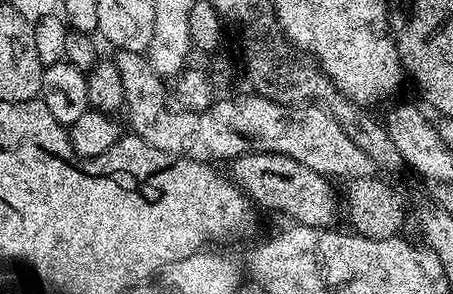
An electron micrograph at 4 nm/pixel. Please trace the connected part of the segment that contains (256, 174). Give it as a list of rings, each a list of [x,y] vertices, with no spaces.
[[[243,153],[241,157],[232,158],[230,162],[230,168],[232,168],[232,170],[230,170],[230,176],[232,180],[235,181],[236,184],[244,190],[245,194],[247,194],[247,196],[251,198],[251,200],[255,202],[257,206],[265,205],[265,207],[268,209],[282,209],[288,216],[292,217],[290,219],[295,222],[295,224],[309,225],[310,227],[318,227],[319,229],[327,229],[329,227],[335,226],[337,224],[336,220],[338,220],[339,217],[341,220],[342,197],[341,194],[340,197],[338,194],[336,194],[336,189],[334,186],[332,186],[335,184],[333,184],[329,178],[323,177],[318,171],[310,171],[310,167],[306,167],[302,163],[298,163],[298,159],[290,159],[281,153]]]

